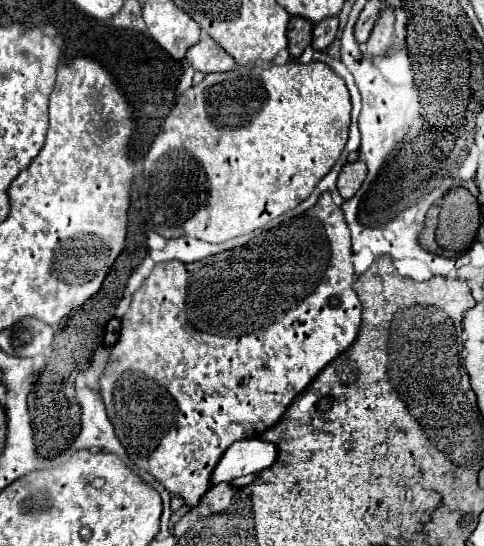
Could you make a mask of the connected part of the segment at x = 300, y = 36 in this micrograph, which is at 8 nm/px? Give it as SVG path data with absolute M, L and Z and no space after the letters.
M292 17L288 23L288 53L298 59L312 41L312 23L302 17Z

